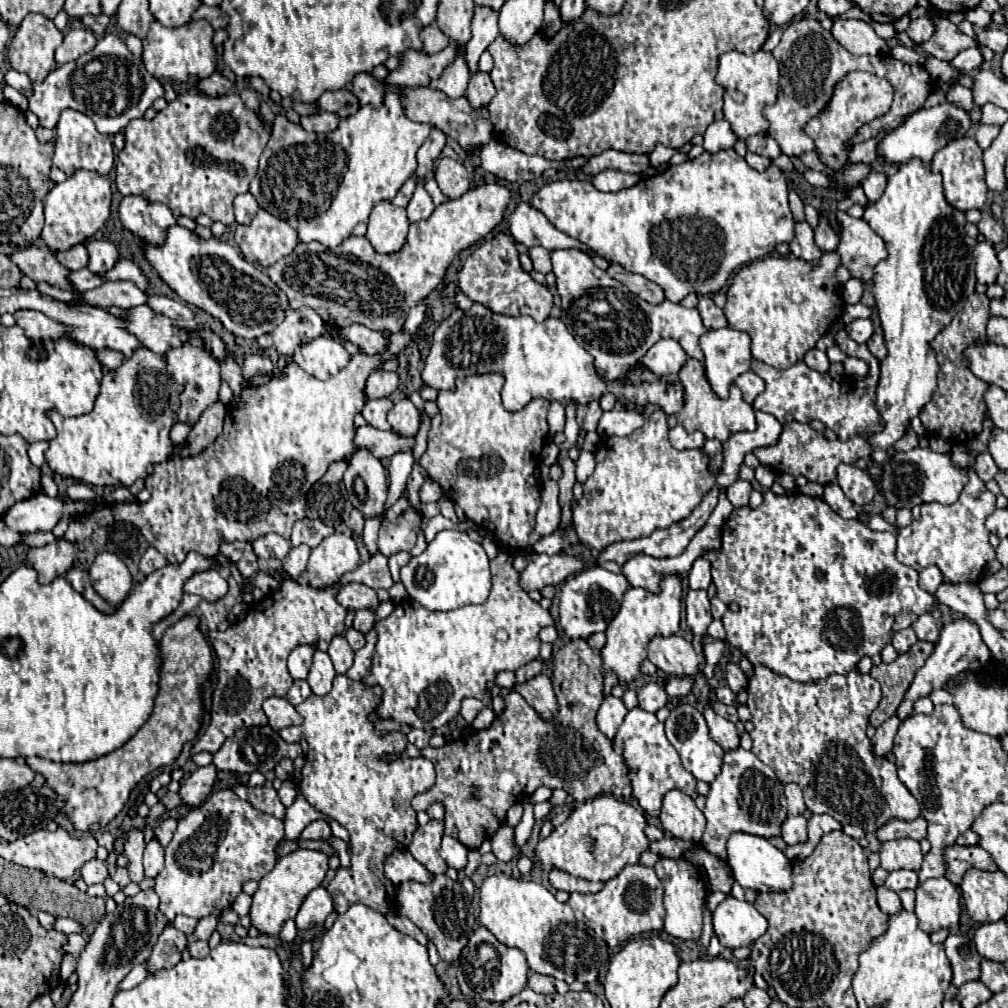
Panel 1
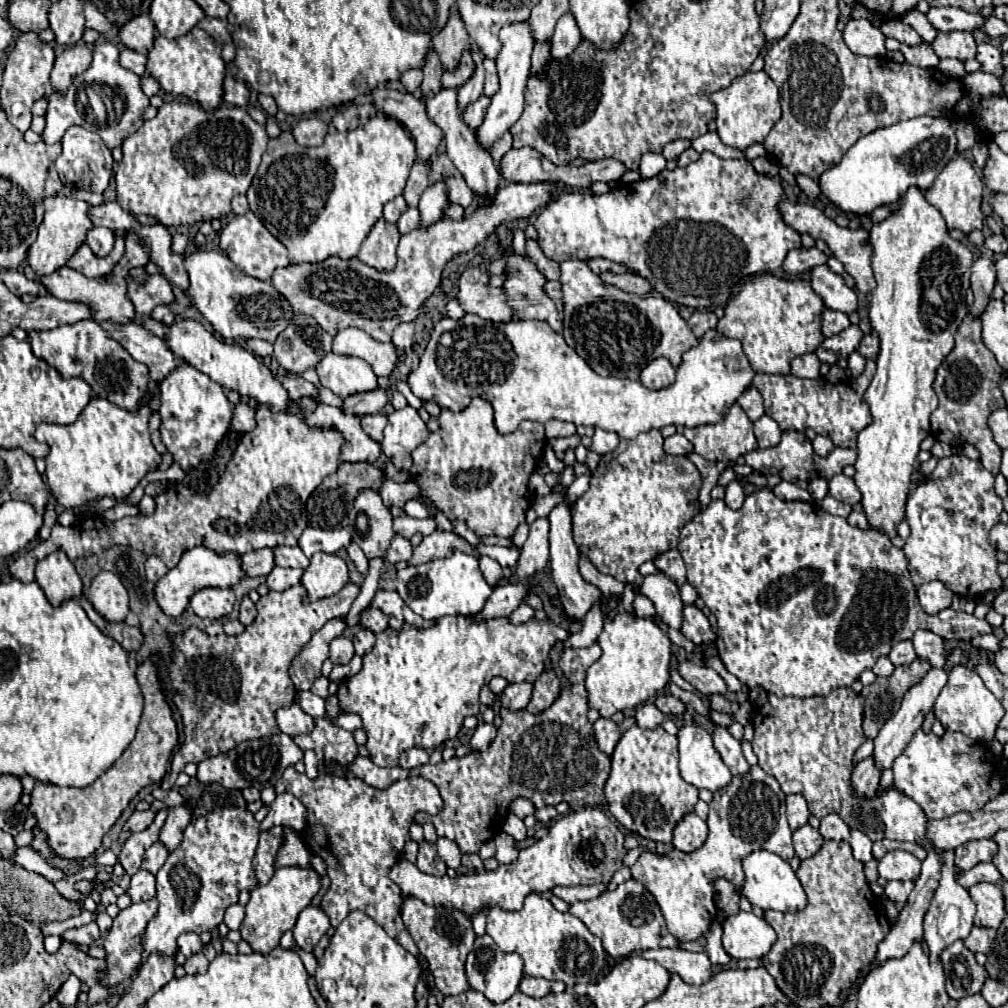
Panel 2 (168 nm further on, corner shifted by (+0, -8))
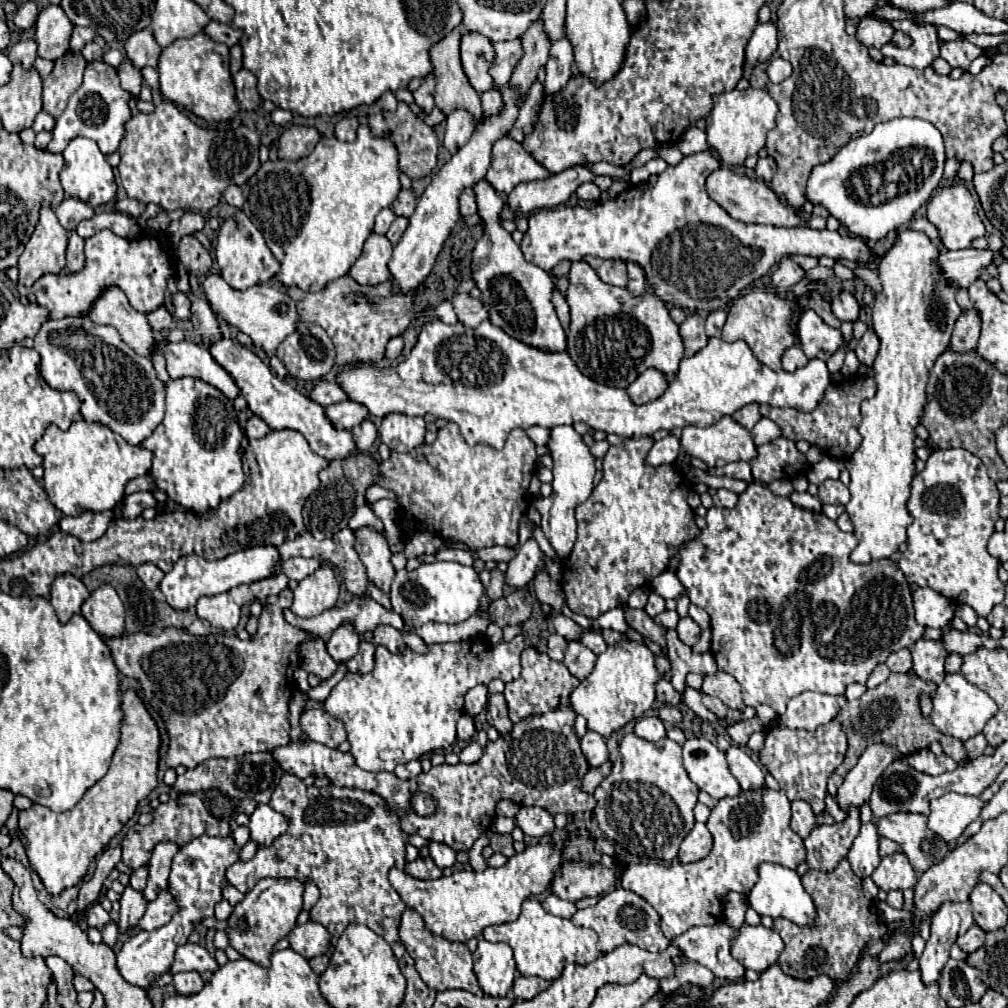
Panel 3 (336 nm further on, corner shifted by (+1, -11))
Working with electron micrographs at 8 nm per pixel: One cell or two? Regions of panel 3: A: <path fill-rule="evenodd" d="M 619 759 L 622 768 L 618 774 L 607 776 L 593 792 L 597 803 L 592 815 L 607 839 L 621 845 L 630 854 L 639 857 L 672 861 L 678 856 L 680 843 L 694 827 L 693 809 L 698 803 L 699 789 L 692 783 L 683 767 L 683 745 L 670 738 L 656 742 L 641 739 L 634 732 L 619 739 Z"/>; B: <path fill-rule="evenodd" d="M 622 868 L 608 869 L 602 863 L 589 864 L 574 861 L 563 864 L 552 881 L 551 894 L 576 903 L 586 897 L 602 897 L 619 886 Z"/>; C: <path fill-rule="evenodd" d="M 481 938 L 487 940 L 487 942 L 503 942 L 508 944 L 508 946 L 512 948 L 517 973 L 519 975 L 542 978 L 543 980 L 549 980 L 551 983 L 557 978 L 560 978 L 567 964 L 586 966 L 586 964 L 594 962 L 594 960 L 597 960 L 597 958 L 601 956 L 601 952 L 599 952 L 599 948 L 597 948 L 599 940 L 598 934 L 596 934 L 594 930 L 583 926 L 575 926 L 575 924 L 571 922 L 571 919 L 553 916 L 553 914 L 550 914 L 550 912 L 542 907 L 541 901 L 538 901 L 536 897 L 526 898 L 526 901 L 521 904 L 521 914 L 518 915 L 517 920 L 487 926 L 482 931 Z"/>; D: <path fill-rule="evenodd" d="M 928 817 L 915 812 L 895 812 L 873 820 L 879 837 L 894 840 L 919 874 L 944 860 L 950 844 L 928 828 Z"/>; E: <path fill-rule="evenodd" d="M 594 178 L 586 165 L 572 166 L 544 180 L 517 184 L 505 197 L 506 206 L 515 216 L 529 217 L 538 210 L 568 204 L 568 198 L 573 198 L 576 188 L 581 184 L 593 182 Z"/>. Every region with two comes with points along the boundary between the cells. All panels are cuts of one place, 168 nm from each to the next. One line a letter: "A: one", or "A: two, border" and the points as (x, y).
A: one
B: one
C: one
D: one
E: one

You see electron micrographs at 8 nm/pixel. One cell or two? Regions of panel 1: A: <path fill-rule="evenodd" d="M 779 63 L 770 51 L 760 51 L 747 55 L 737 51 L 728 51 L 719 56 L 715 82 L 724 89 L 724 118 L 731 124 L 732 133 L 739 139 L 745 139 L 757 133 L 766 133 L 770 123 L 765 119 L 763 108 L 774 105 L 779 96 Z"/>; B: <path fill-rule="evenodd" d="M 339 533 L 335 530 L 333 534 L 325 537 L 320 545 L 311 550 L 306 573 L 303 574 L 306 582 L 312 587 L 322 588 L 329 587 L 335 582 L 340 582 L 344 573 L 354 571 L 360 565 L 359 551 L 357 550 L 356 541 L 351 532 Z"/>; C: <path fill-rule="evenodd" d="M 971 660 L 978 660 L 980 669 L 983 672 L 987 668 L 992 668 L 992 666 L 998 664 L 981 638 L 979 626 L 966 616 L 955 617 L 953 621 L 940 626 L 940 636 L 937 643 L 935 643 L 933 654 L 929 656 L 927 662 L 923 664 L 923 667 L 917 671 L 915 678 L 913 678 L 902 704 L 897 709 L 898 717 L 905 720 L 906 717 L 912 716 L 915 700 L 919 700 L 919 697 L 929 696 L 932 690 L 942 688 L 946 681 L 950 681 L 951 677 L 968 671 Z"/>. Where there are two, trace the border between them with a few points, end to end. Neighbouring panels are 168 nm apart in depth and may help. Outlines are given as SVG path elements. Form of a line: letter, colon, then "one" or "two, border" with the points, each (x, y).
A: one
B: one
C: one

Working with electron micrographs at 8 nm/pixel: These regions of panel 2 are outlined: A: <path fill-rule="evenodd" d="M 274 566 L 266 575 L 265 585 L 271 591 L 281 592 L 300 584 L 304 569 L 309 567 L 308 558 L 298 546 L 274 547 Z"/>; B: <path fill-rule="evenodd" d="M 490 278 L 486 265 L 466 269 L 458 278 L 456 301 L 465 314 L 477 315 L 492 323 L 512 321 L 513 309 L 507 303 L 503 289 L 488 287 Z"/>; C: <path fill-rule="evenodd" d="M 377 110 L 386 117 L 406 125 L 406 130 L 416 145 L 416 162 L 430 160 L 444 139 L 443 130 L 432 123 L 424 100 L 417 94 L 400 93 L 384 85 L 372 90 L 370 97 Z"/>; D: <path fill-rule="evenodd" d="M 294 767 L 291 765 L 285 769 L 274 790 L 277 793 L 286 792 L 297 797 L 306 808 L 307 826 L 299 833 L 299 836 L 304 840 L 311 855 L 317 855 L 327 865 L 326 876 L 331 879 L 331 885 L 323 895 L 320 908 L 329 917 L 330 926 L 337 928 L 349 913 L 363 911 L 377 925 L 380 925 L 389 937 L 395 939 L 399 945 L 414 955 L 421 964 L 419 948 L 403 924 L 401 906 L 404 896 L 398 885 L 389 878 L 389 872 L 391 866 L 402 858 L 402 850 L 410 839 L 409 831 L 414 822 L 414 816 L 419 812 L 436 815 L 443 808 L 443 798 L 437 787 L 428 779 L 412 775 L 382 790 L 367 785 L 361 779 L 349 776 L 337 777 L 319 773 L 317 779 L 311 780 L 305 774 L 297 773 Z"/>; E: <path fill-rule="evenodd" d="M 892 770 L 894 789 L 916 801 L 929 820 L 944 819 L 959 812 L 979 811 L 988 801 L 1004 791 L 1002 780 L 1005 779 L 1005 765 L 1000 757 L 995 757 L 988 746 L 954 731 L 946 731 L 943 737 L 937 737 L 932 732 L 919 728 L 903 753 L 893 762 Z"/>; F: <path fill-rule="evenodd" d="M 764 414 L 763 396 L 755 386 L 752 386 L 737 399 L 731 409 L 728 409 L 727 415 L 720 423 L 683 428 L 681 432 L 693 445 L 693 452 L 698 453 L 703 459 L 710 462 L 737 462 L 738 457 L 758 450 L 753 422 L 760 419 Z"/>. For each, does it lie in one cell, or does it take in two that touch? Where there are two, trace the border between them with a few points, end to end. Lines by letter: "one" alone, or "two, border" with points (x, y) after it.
A: two, border (274, 566), (300, 567), (303, 570)
B: one
C: one
D: one
E: one
F: two, border (736, 402), (744, 412), (752, 422)

